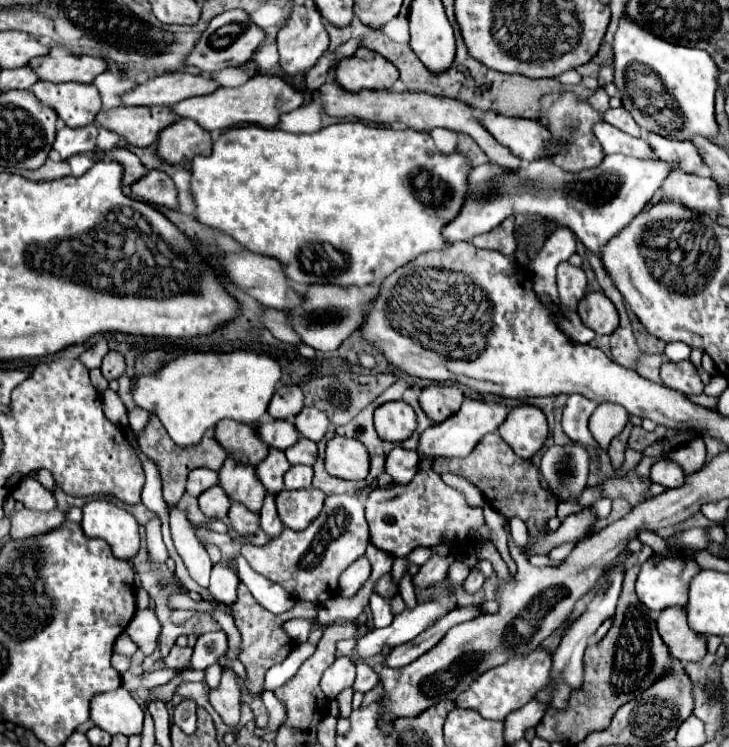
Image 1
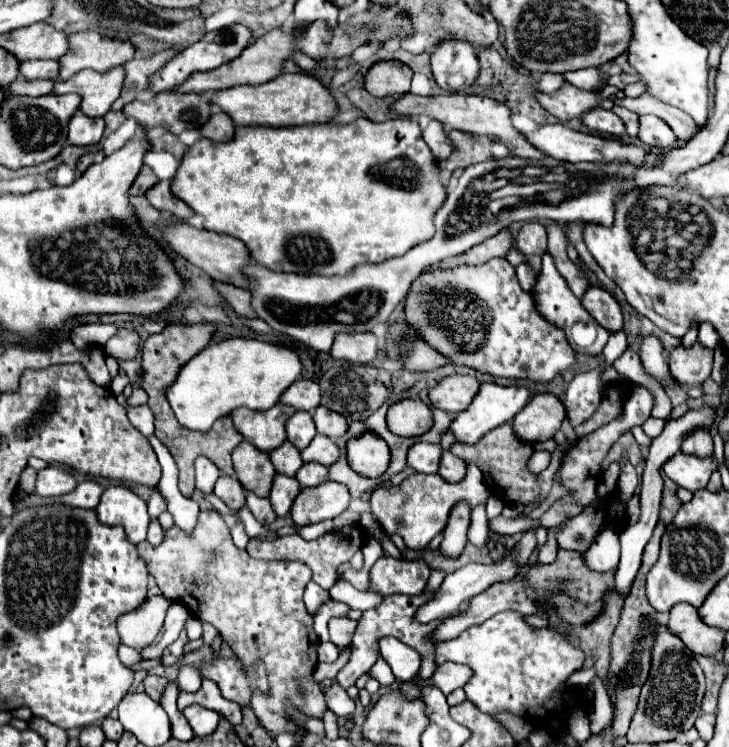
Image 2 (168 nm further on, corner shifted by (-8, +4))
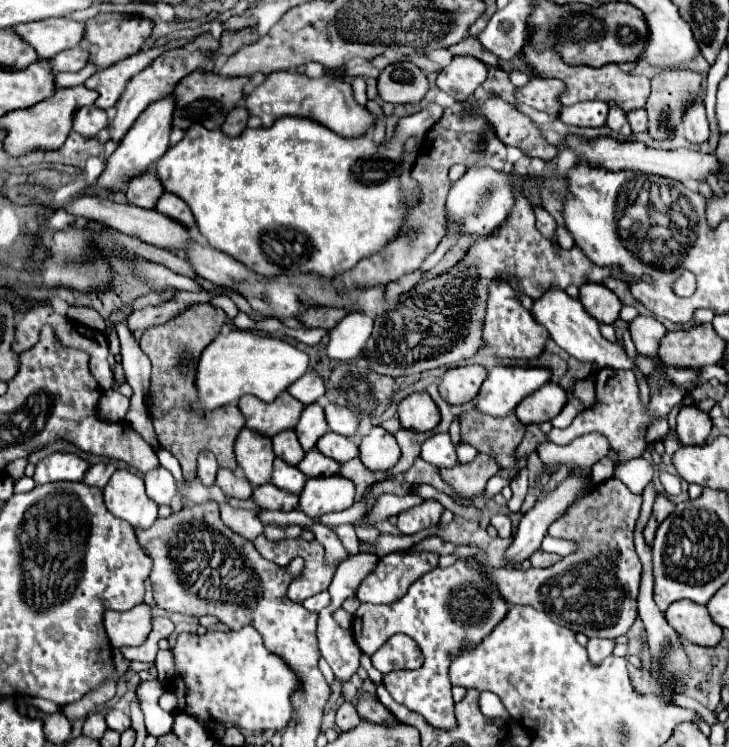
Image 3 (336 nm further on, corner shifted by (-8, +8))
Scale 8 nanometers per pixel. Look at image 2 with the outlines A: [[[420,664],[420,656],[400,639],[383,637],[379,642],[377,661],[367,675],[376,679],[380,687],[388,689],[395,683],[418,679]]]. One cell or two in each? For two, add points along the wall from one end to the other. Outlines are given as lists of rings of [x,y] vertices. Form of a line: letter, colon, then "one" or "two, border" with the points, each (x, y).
A: two, border (378, 655), (387, 664), (396, 682)

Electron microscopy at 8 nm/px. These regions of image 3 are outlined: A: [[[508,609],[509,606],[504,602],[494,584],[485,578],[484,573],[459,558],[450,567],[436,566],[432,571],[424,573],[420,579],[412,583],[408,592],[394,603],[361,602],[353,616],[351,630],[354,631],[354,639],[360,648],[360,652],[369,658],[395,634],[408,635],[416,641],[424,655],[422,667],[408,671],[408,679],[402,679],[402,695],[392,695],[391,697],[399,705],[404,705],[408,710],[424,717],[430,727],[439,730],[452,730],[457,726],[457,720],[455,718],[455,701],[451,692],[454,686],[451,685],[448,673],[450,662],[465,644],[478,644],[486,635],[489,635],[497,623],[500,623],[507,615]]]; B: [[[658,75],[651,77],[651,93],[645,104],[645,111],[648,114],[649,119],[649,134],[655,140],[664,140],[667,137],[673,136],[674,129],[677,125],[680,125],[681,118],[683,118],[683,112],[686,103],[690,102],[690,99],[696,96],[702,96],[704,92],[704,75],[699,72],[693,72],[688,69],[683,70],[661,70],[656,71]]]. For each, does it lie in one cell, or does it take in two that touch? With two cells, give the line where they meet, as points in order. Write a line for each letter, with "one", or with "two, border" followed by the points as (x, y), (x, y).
A: one
B: one

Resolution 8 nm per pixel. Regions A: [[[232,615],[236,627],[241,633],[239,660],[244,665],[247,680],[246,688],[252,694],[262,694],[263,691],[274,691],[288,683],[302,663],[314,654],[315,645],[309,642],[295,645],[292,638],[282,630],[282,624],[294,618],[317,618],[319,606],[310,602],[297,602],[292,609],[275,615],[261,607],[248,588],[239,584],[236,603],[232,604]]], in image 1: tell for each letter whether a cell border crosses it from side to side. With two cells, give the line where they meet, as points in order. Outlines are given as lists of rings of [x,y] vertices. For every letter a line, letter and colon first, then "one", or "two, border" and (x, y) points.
A: two, border (295, 645), (283, 659), (276, 662), (265, 672), (262, 682), (263, 690)

